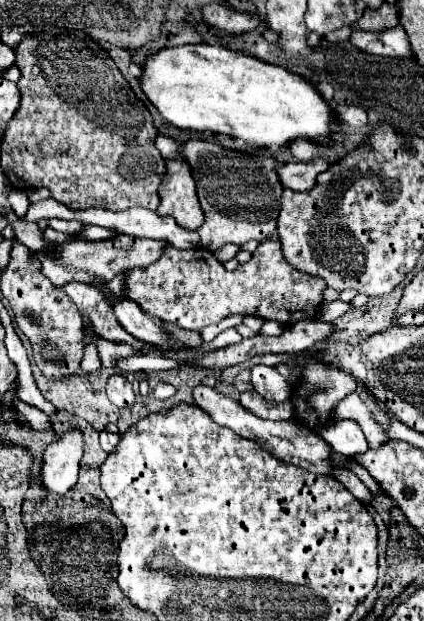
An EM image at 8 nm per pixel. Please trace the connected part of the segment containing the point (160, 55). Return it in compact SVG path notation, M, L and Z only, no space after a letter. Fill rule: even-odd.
M179 45L163 47L151 53L143 63L143 75L139 77L139 87L147 99L155 105L161 117L187 131L211 131L225 133L243 139L249 145L267 147L271 151L279 145L289 145L293 139L315 139L329 135L329 123L333 121L333 111L327 101L313 89L301 75L295 75L283 67L269 65L251 55L231 51L223 45Z

